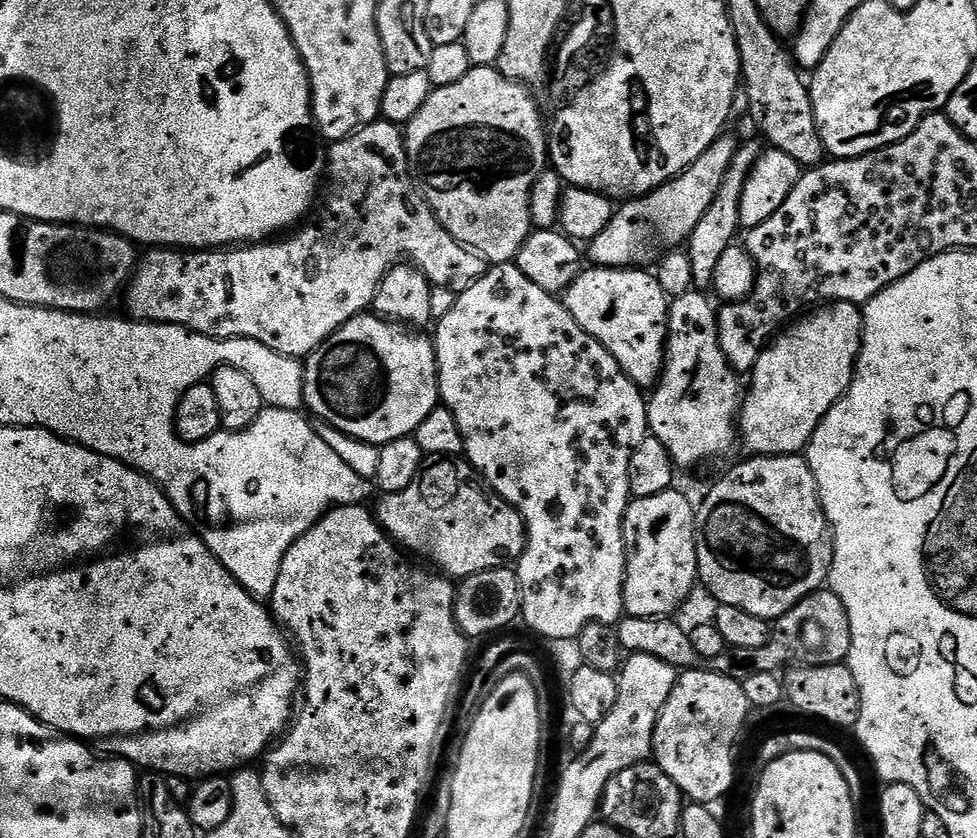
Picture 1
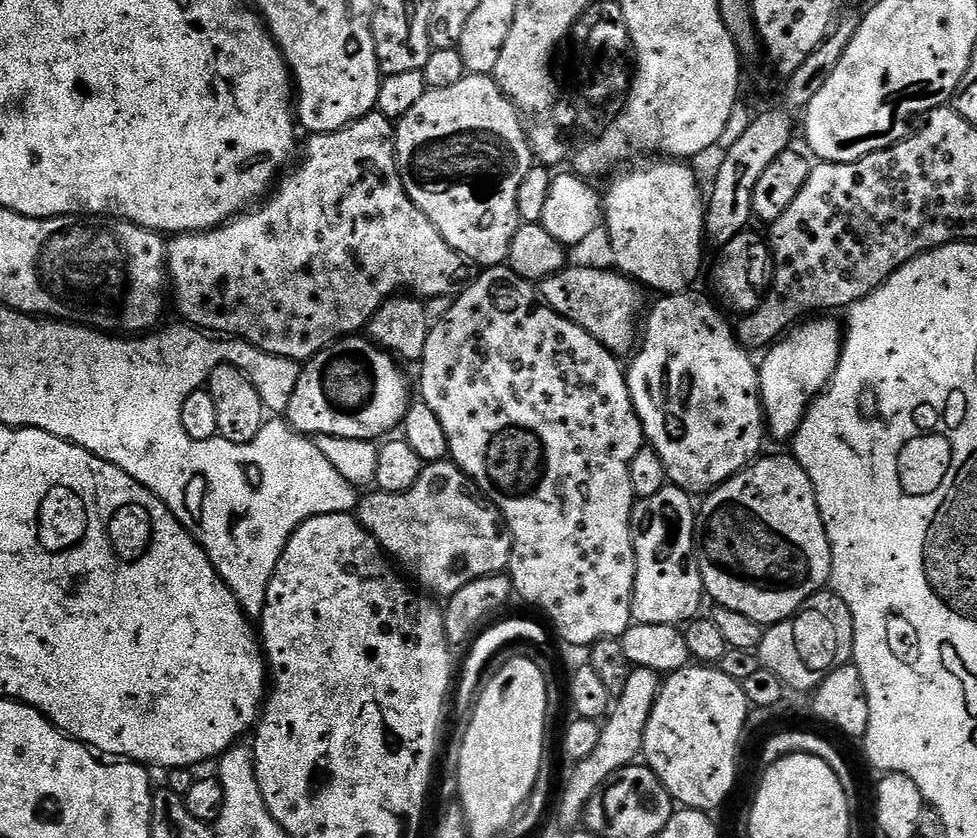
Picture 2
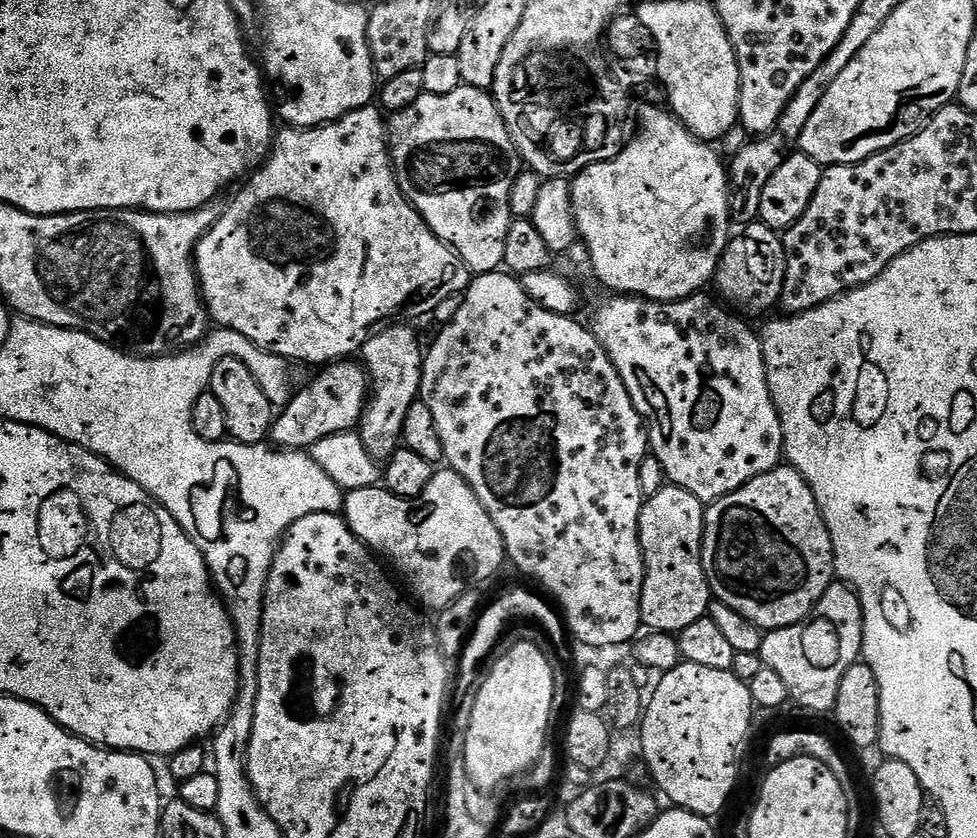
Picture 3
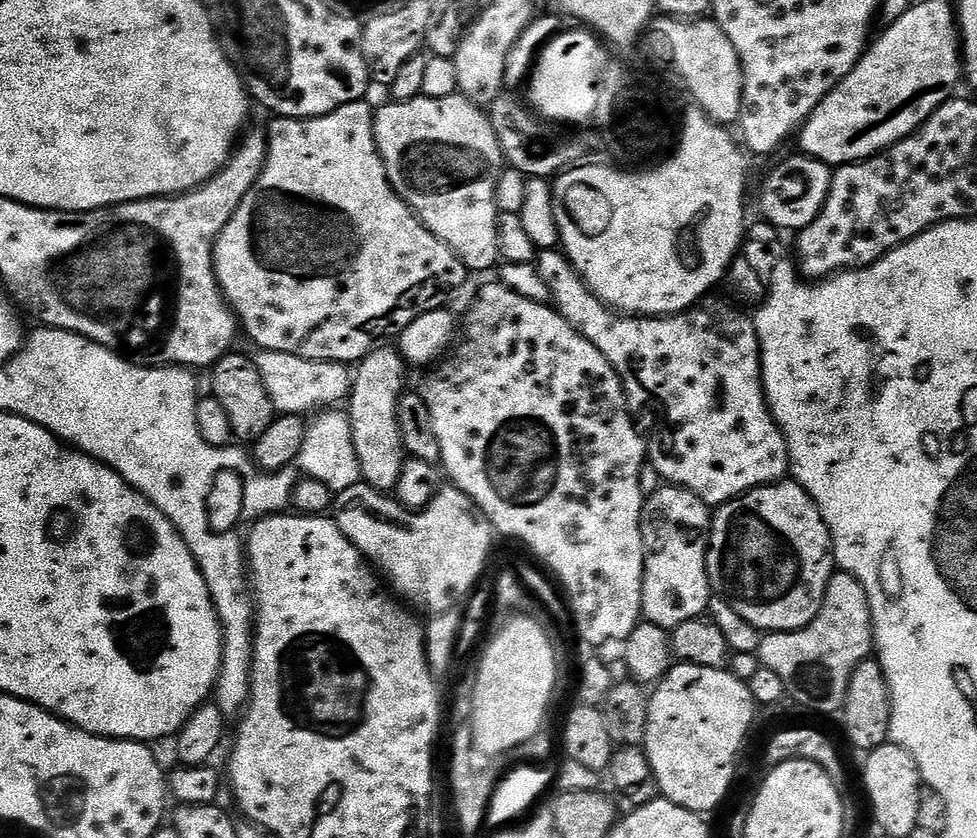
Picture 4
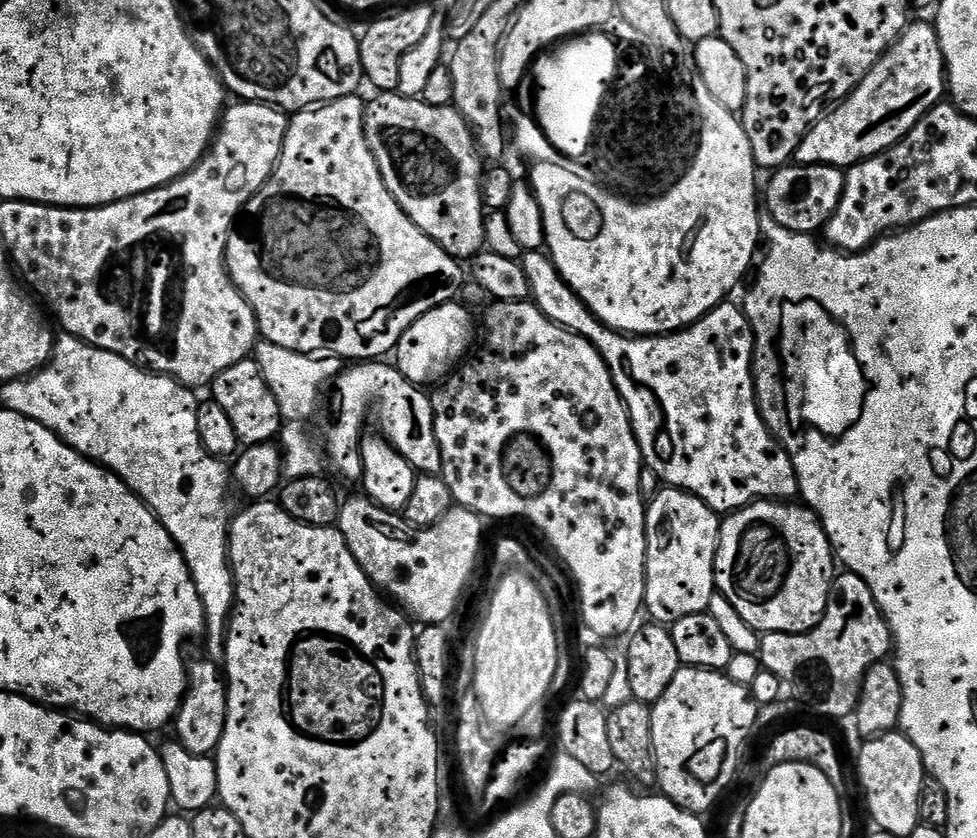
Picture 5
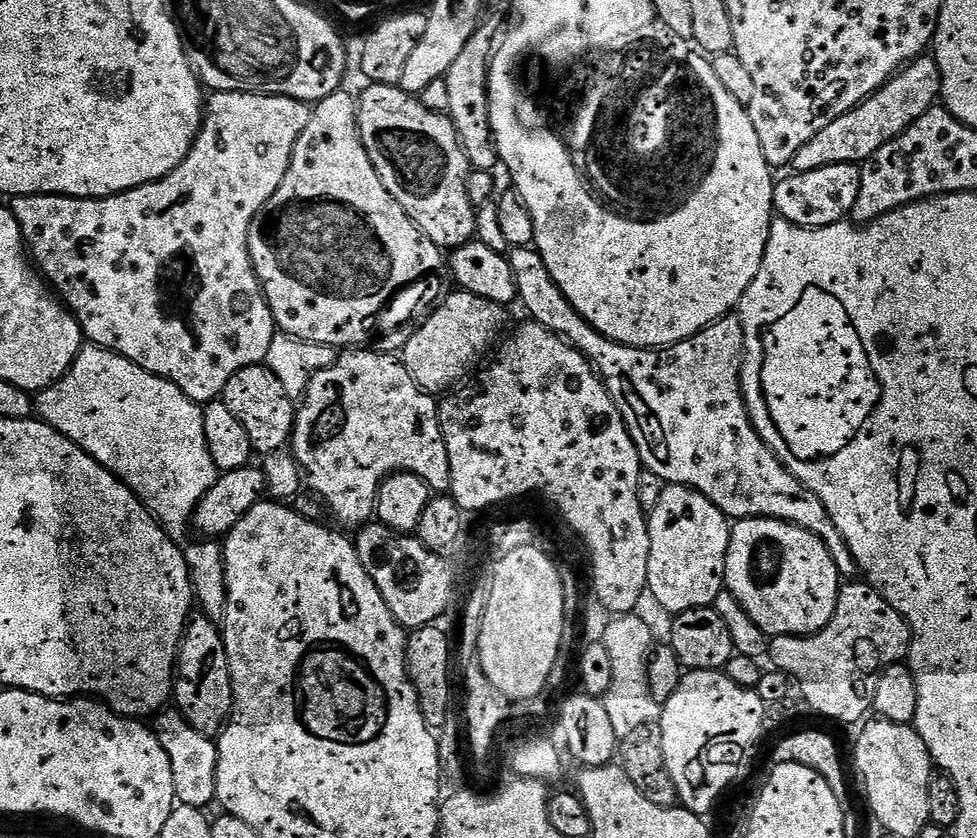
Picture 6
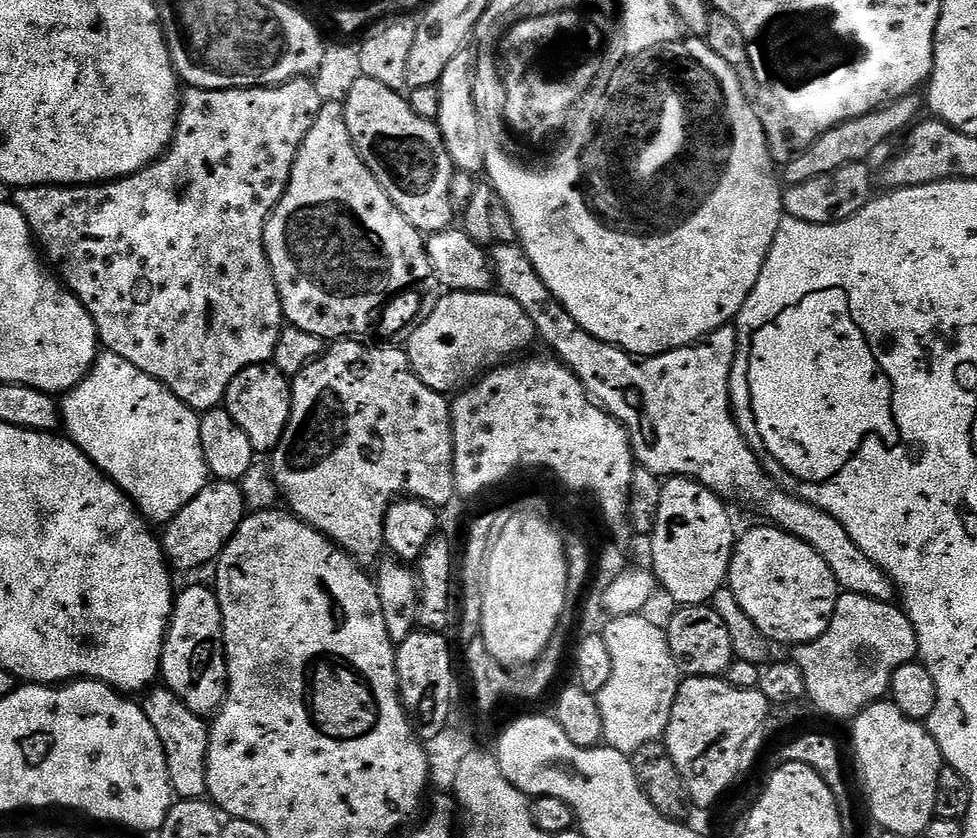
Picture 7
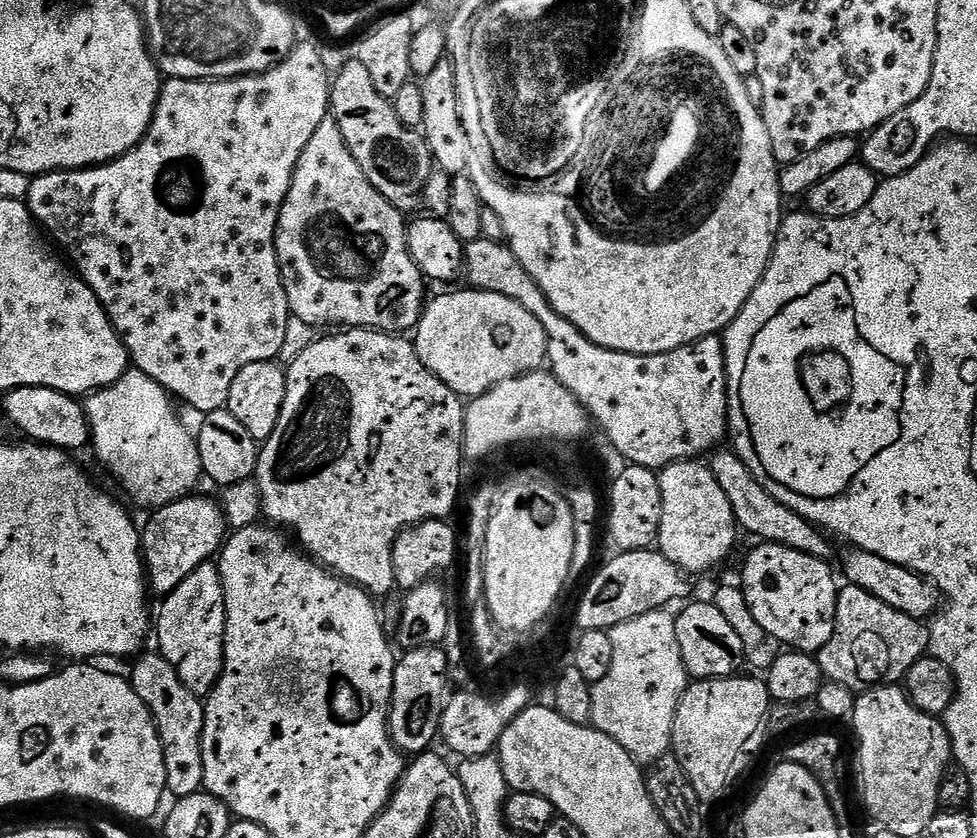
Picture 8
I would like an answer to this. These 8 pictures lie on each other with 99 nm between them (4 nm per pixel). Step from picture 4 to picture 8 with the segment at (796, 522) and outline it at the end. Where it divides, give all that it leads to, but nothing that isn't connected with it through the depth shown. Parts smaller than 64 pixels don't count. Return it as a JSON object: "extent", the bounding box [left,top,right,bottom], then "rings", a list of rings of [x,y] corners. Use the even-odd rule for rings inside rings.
{"extent":[742,544,838,654],"rings":[[[781,544],[755,545],[757,548],[744,560],[744,581],[742,587],[744,597],[750,606],[754,618],[774,638],[780,640],[781,645],[797,652],[809,654],[819,653],[821,648],[830,642],[830,638],[836,629],[836,597],[838,595],[838,583],[832,577],[832,564],[827,560],[810,558],[810,554],[802,554],[802,550],[790,550],[790,546]]]}

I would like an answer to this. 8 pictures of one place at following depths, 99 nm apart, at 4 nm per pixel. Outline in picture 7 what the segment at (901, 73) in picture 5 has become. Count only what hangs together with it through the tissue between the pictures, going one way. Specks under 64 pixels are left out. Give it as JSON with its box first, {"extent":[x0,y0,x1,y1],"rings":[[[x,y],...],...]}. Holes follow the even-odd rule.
{"extent":[783,95,922,185],"rings":[[[915,95],[905,96],[903,100],[888,104],[885,108],[877,108],[876,111],[865,116],[859,116],[854,120],[847,120],[844,124],[822,134],[801,156],[795,156],[792,161],[783,165],[783,183],[790,185],[810,182],[810,178],[830,174],[834,170],[846,167],[847,164],[859,164],[867,161],[869,159],[867,156],[875,148],[882,147],[891,136],[898,135],[900,131],[903,133],[921,115],[919,112],[920,108],[922,112],[922,104],[921,101],[919,104],[916,99]]]}

